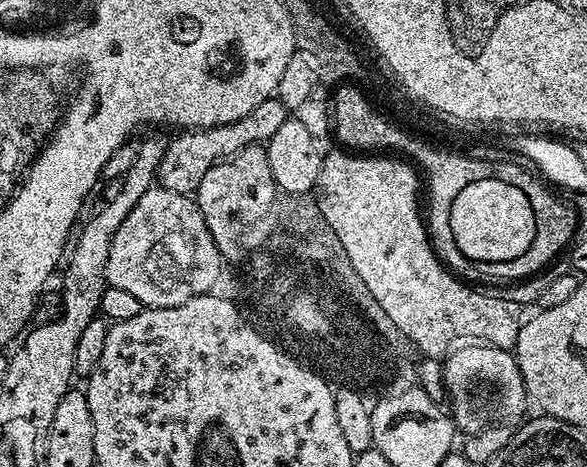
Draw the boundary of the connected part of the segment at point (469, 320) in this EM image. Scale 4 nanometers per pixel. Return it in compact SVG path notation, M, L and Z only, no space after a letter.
M333 150L322 161L316 201L373 297L396 325L416 342L423 357L445 357L459 342L513 349L524 323L521 306L506 296L485 296L477 292L482 290L463 282L435 256L420 204L418 208L418 178L420 180L419 173L405 159L390 154L351 154L346 150Z

